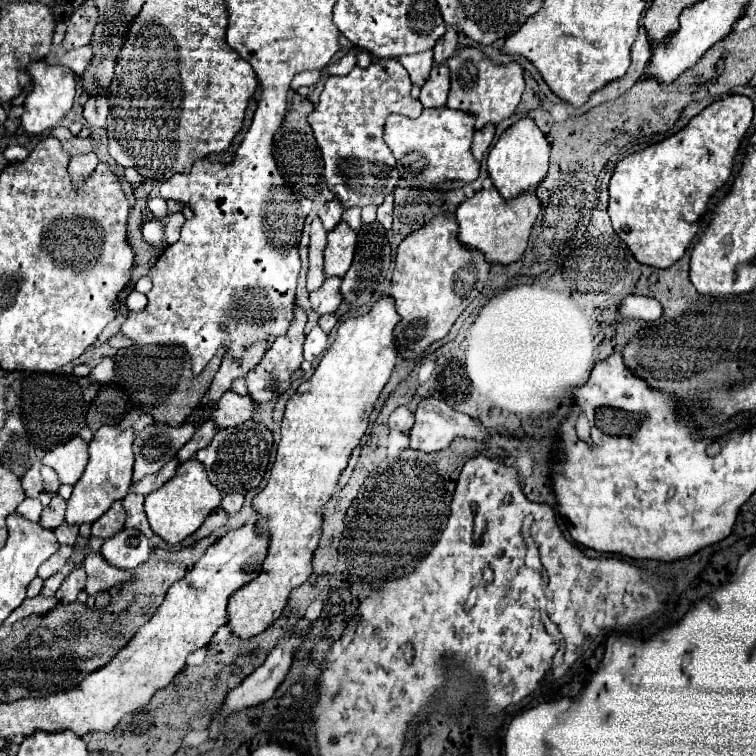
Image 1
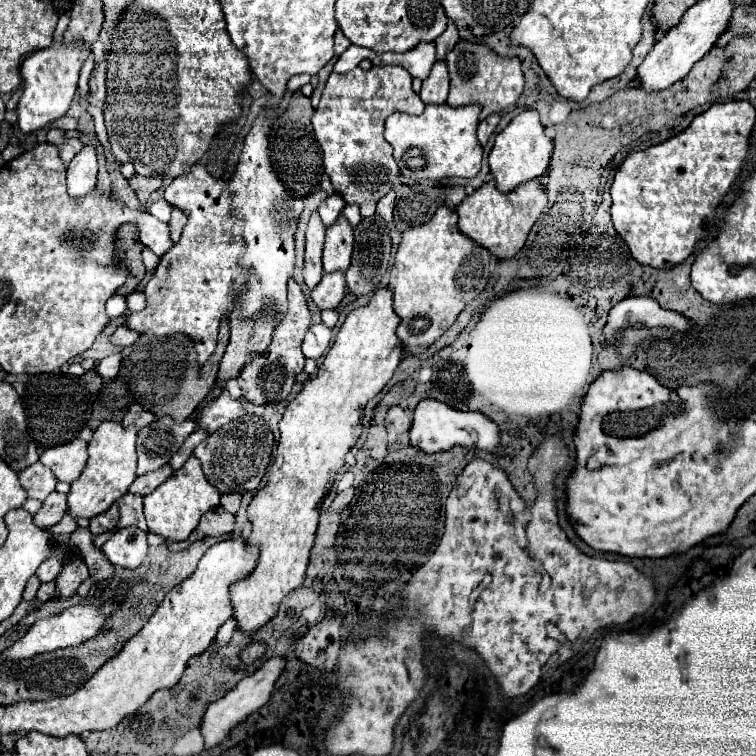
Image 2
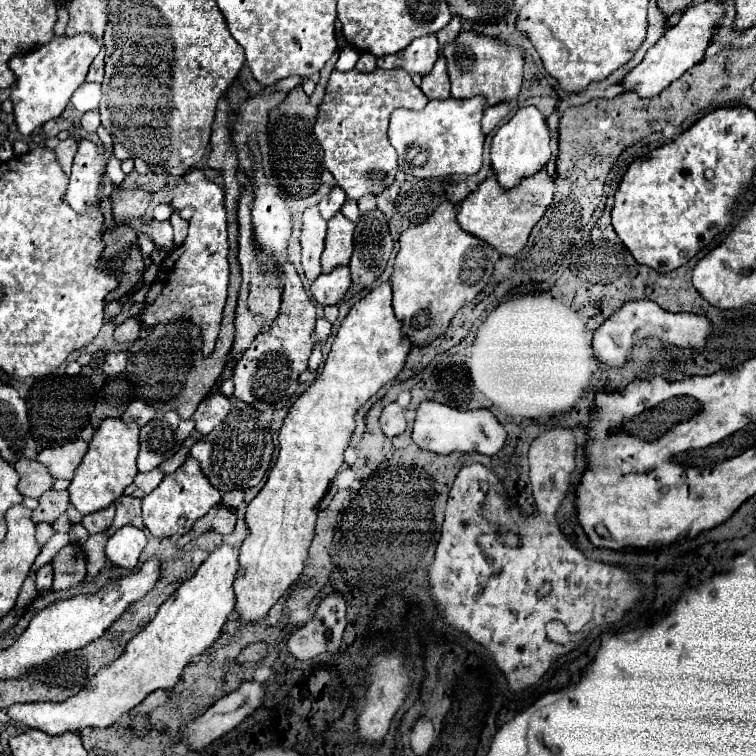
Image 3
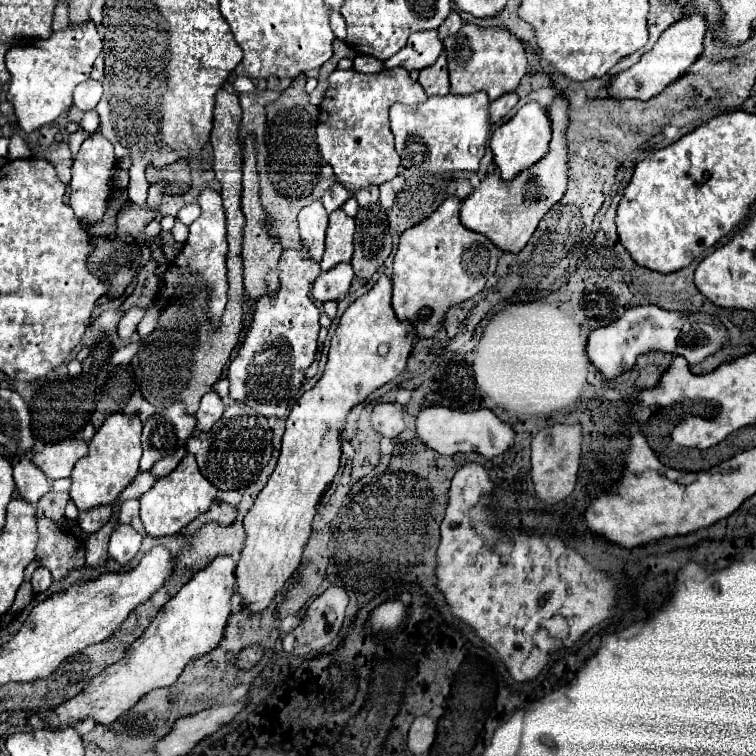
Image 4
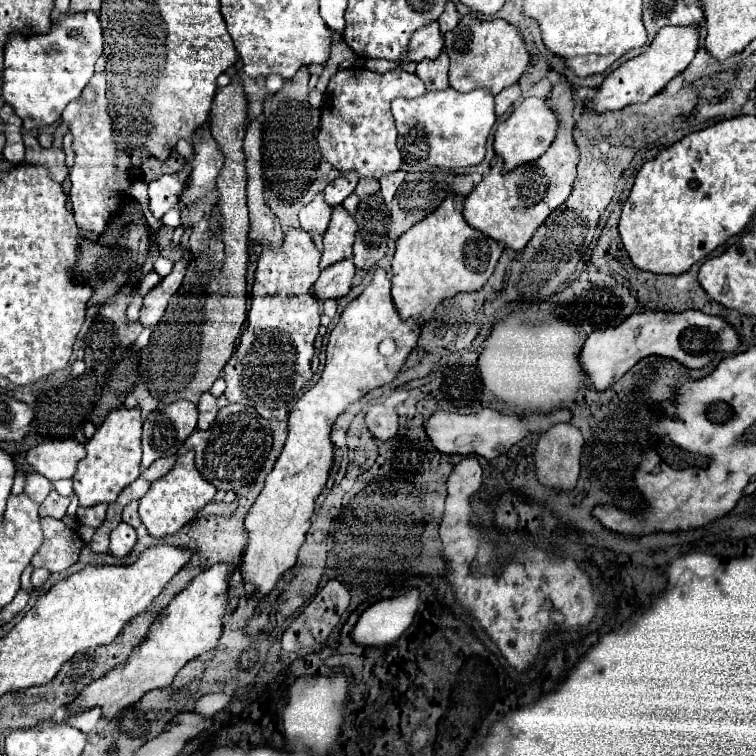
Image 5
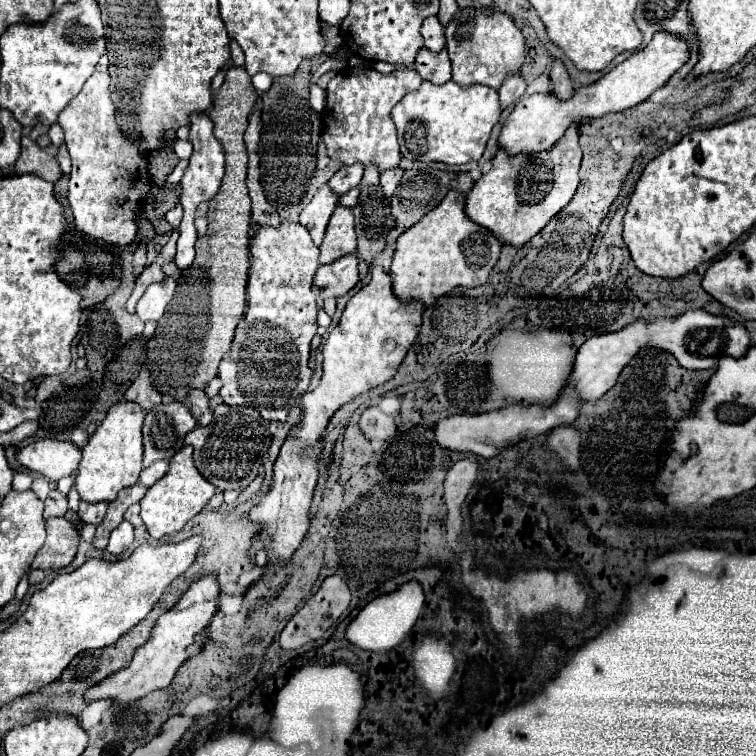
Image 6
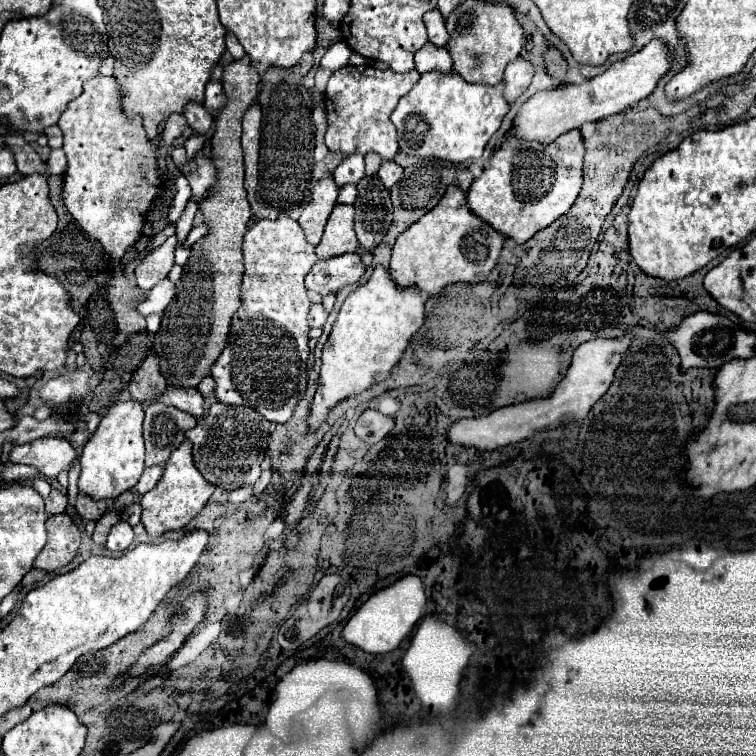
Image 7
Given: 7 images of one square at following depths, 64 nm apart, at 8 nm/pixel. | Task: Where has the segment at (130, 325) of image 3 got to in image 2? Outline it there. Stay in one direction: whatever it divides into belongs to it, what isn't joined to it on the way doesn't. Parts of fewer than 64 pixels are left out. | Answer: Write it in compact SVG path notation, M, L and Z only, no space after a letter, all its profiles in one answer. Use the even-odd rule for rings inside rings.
M120 326L112 336L110 336L110 342L114 346L132 346L136 342L136 336L132 336L132 332L128 332L128 328Z

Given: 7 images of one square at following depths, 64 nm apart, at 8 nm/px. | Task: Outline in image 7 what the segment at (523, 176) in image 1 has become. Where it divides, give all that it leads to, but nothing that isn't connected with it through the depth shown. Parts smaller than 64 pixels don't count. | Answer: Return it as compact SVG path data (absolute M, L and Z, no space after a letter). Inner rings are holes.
M652 40L642 50L626 56L620 62L614 62L604 74L592 80L584 80L582 84L568 84L564 88L536 92L520 106L510 132L514 138L520 140L528 140L528 142L536 140L540 144L552 144L558 136L562 136L572 128L580 128L586 122L608 118L612 114L624 112L626 108L638 104L642 98L652 94L658 80L670 68L672 68L670 48L662 40Z

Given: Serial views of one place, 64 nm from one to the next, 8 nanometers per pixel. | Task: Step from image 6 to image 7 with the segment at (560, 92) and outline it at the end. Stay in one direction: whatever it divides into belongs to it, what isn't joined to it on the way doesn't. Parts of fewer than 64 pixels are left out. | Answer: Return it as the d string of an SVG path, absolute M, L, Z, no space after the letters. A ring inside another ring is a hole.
M548 48L544 60L546 60L546 72L548 72L554 80L558 80L558 82L568 82L568 80L566 80L568 64L566 64L566 60L562 58L562 54L560 54L556 48Z

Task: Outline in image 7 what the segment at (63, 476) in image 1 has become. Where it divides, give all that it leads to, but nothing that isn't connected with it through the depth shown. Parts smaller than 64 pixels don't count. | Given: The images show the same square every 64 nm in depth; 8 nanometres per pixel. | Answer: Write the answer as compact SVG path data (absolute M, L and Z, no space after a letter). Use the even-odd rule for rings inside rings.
M38 438L22 446L16 444L10 454L14 464L34 466L46 478L56 478L60 472L70 470L76 458L76 450L64 438Z

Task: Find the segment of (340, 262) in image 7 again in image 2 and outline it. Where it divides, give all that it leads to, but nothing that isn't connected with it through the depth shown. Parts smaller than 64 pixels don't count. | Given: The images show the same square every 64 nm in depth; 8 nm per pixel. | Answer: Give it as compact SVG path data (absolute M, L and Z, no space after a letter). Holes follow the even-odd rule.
M342 272L324 274L322 282L310 292L314 304L320 310L334 310L342 302L344 294L346 294L346 280Z

